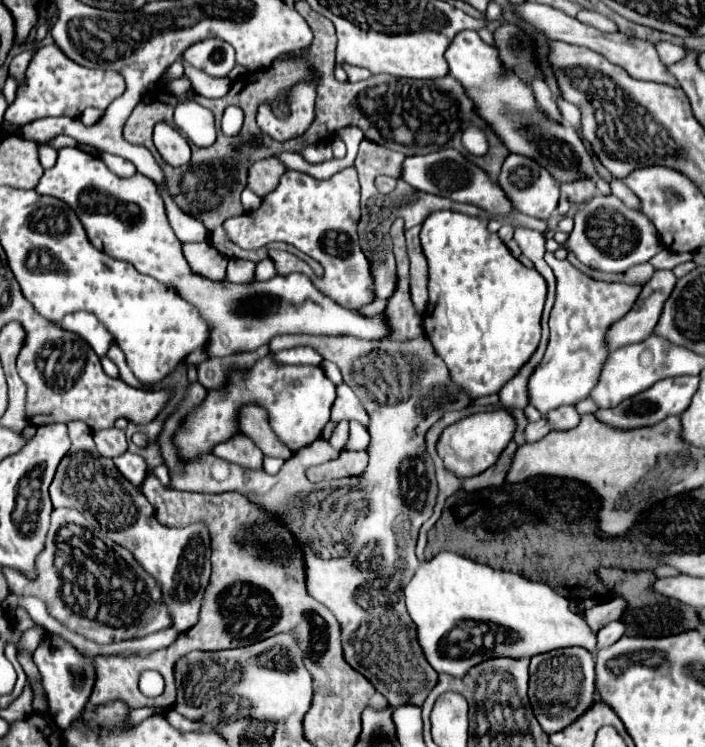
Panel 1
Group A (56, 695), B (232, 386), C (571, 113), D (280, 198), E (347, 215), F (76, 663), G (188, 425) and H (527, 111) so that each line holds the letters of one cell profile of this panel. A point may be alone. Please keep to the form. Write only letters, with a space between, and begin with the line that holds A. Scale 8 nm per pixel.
A F
B G
C
D E
H

